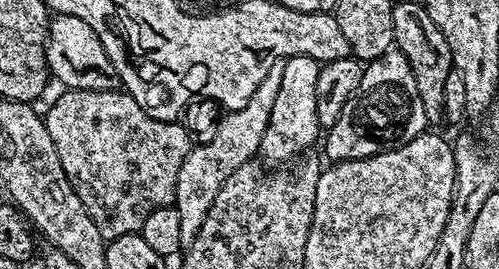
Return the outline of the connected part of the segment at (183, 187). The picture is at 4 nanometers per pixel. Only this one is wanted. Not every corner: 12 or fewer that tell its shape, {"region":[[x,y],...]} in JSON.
{"region":[[284,60],[215,138],[190,147],[173,204],[182,245],[199,234],[219,186],[260,153]]}

